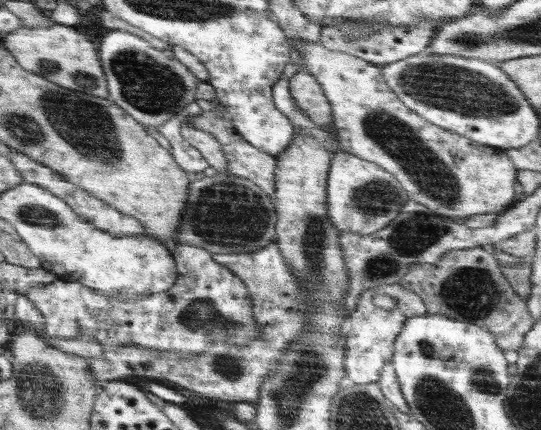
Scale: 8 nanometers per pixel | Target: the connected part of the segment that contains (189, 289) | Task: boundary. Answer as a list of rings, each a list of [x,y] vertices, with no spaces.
[[[173,244],[167,248],[177,257],[176,267],[181,269],[181,281],[173,284],[173,289],[167,292],[154,293],[138,300],[123,301],[110,299],[107,294],[93,290],[89,286],[81,285],[69,279],[57,279],[49,284],[30,287],[25,295],[33,305],[43,314],[44,331],[42,334],[53,338],[73,338],[91,336],[102,347],[114,349],[124,344],[135,344],[148,347],[152,351],[174,351],[180,357],[197,357],[200,353],[208,351],[212,345],[221,342],[244,347],[261,336],[261,330],[254,318],[254,303],[249,289],[244,281],[237,277],[227,266],[215,262],[211,252],[201,246],[189,244]]]

